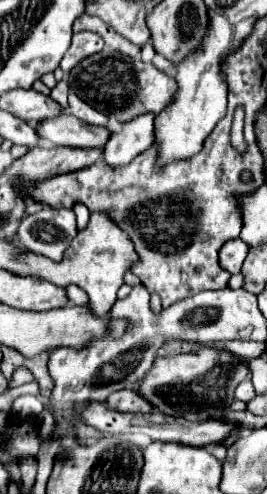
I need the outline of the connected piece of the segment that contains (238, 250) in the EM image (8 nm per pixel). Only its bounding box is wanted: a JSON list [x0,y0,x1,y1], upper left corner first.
[218,237,248,275]

